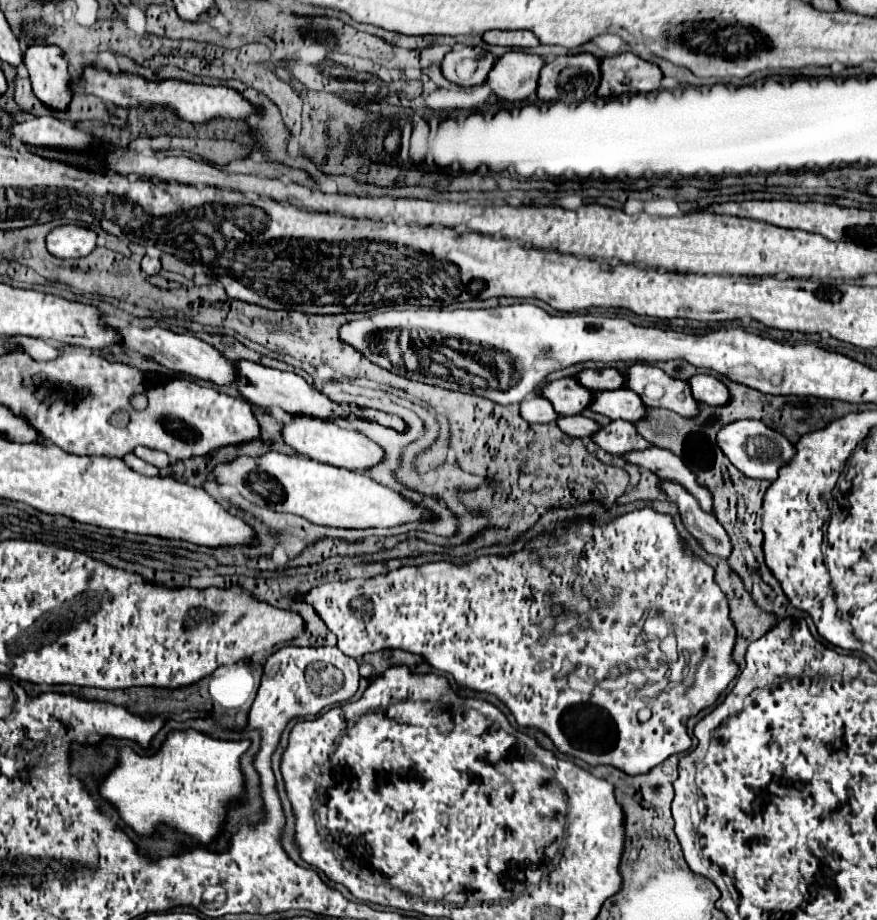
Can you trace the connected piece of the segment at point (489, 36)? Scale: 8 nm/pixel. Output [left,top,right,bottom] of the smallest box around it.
[484,31,538,47]

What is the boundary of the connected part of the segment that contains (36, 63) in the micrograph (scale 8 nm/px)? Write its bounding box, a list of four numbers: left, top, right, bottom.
[22,45,72,109]

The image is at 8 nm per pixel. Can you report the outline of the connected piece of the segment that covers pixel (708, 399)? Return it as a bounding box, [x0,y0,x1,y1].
[690,375,730,405]

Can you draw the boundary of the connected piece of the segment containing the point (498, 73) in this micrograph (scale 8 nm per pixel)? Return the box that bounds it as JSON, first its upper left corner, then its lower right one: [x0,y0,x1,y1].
[486,51,546,101]

